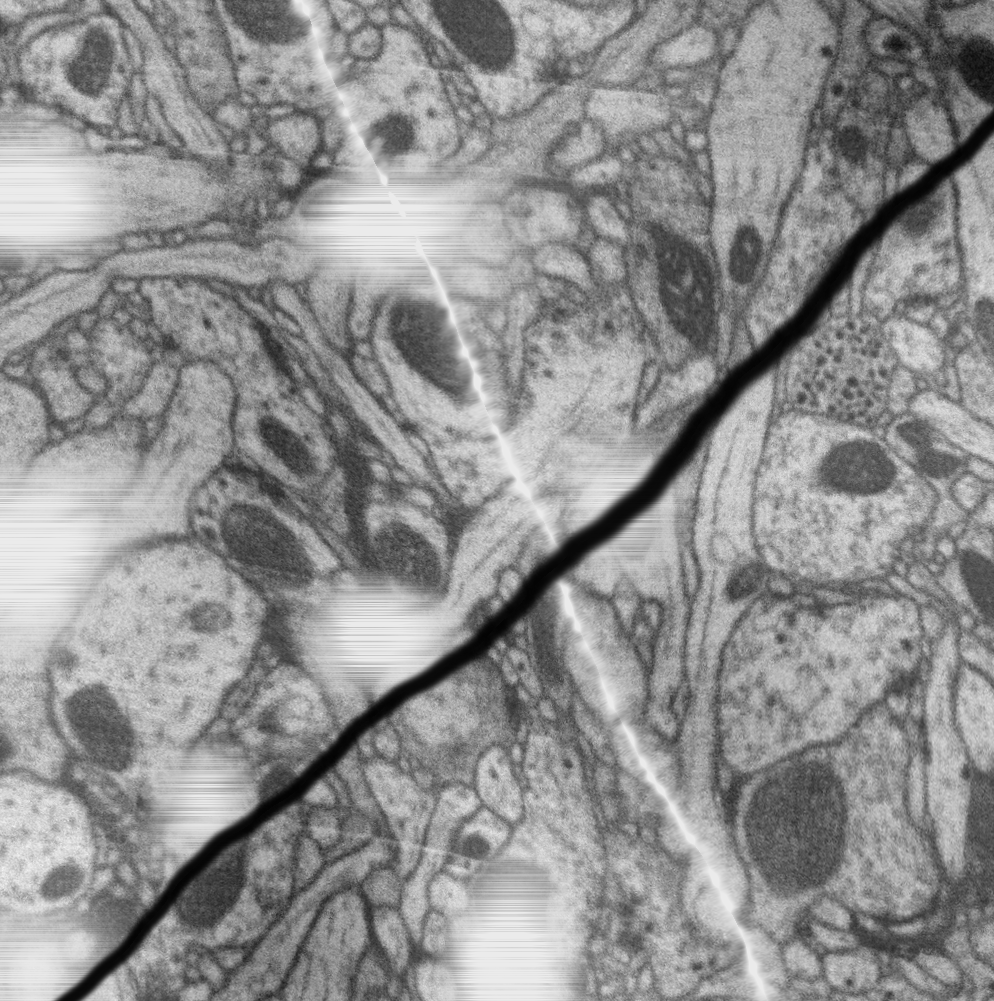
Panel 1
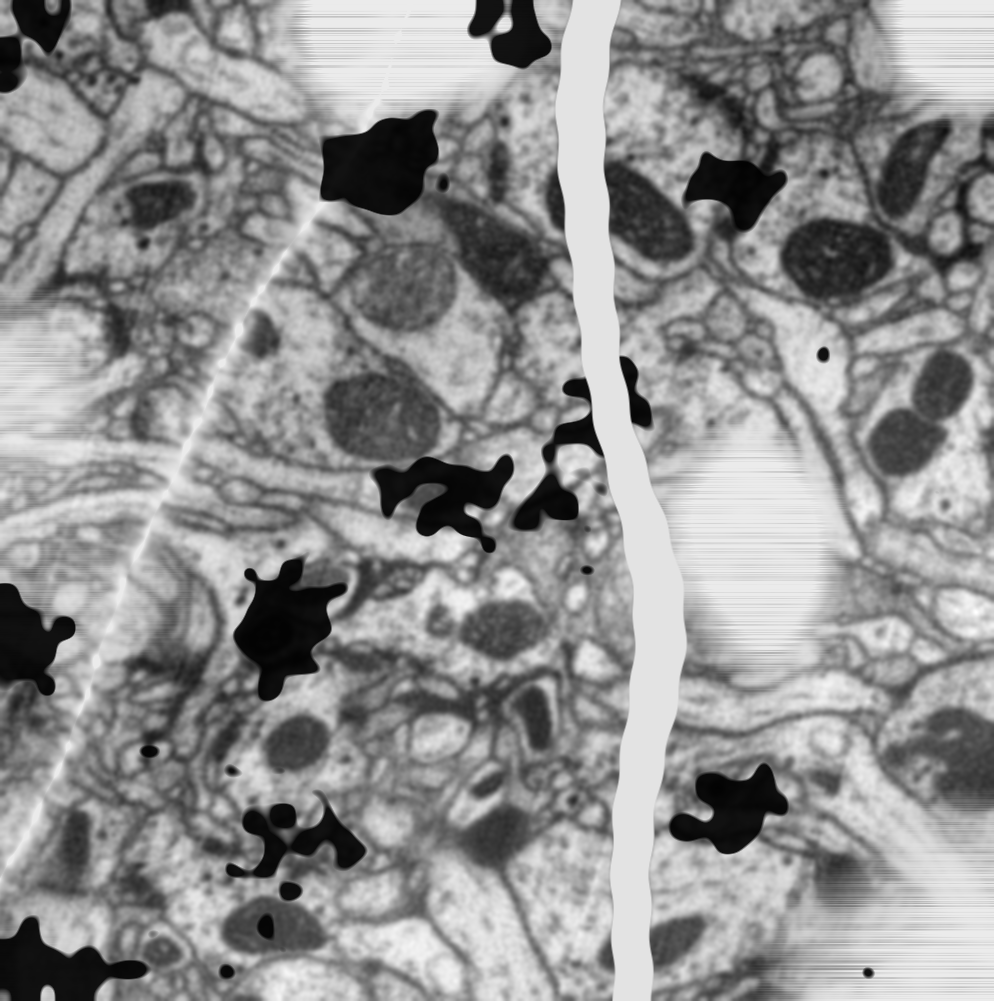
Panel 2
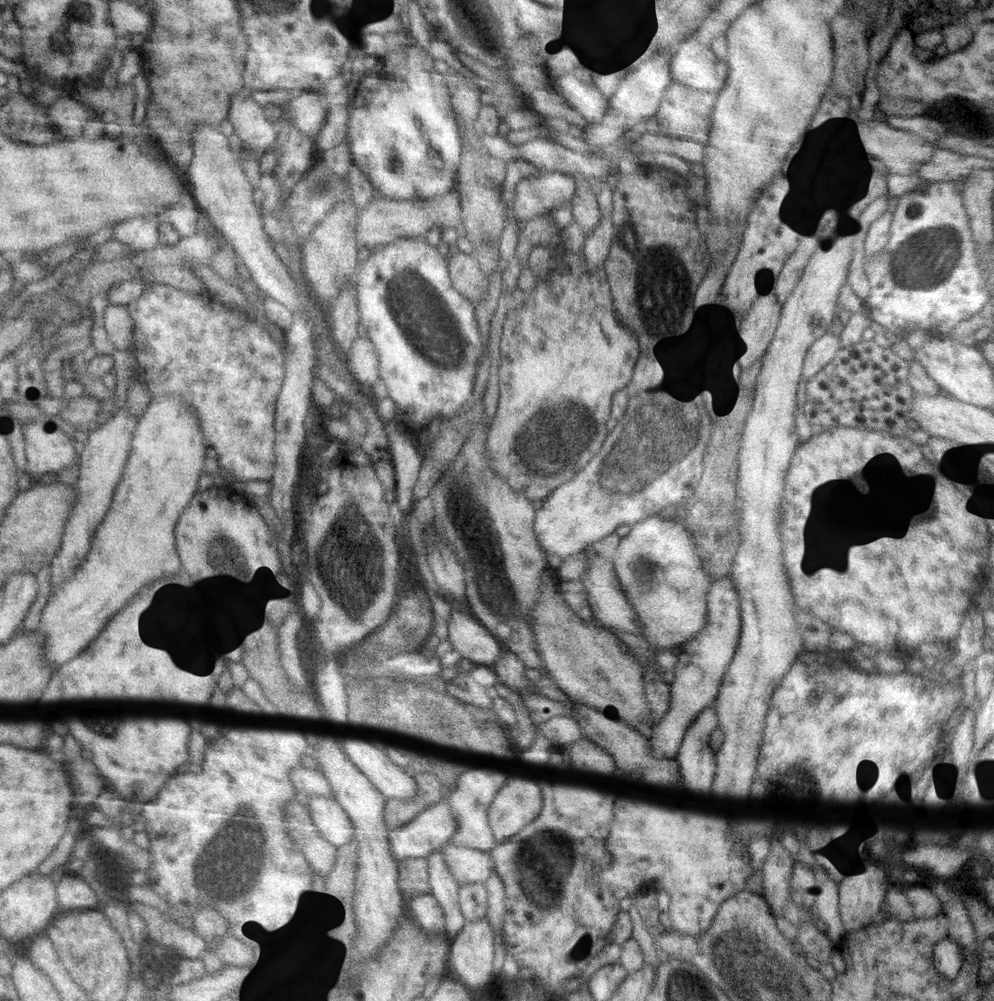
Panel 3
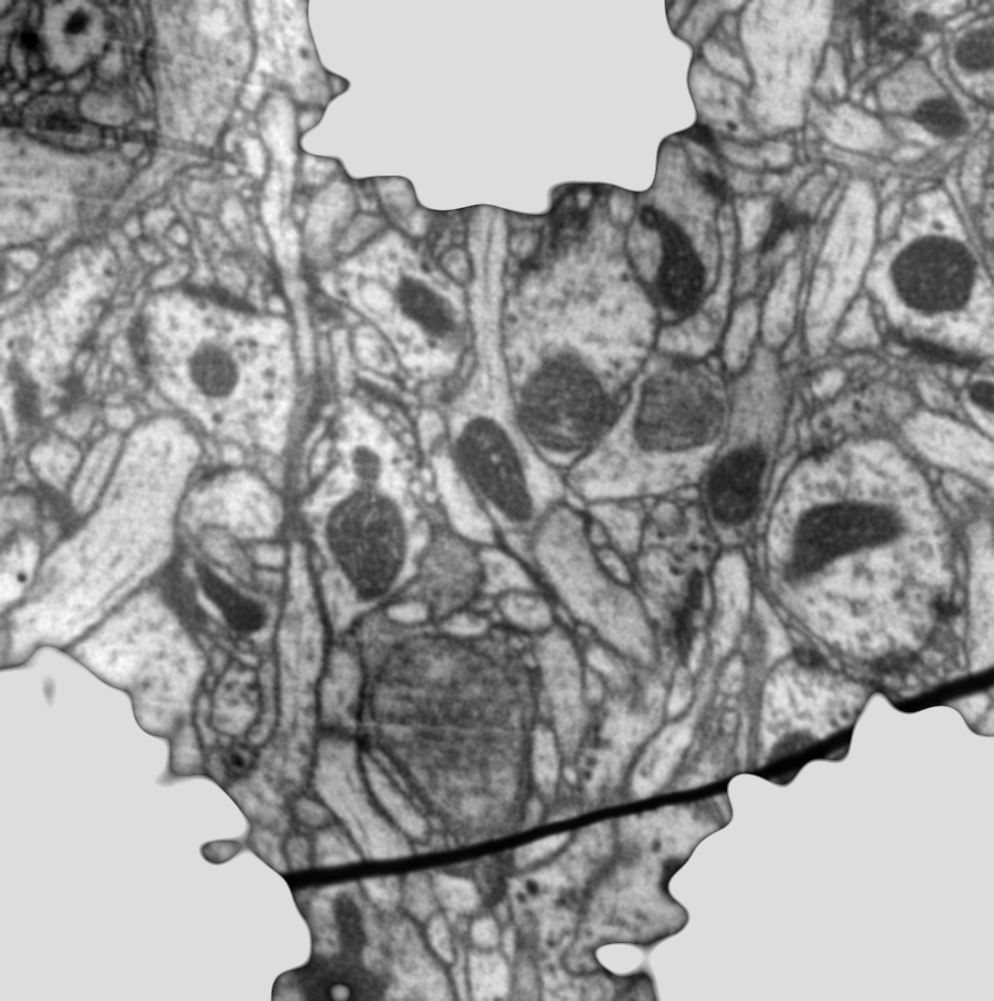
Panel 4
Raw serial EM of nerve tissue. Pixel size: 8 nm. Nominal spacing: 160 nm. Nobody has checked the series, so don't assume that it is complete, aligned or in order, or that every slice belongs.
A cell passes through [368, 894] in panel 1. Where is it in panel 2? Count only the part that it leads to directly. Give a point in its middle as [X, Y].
[895, 672]

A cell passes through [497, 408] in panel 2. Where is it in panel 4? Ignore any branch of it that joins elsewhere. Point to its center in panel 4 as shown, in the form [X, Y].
[624, 520]

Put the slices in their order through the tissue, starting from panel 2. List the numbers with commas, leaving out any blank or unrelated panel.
2, 4, 3, 1

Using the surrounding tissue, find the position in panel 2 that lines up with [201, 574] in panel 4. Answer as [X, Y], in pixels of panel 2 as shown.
[490, 786]

